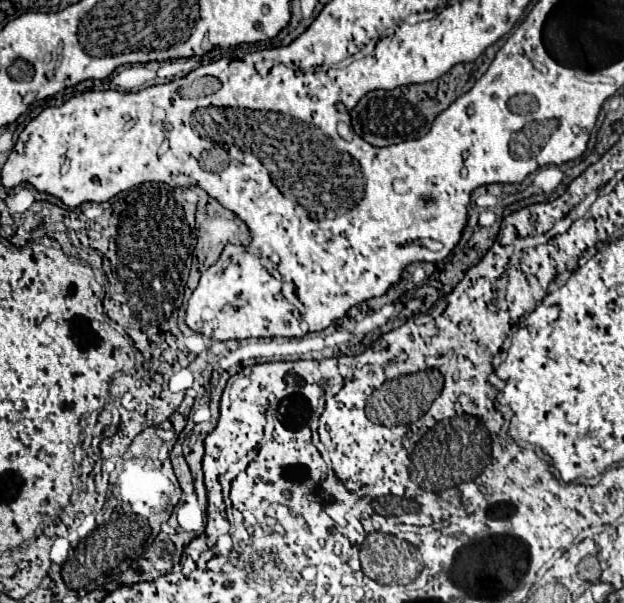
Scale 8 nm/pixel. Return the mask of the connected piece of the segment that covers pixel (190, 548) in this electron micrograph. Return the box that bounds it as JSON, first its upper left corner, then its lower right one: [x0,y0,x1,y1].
[184,535,209,561]

